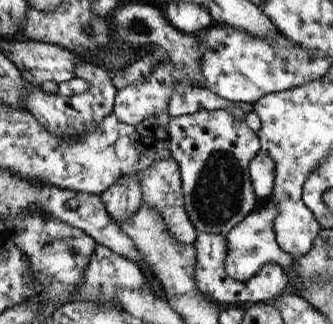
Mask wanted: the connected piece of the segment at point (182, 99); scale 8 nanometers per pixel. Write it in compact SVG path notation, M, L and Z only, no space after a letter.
M191 87L188 90L177 92L172 102L169 103L168 115L173 118L197 113L203 109L208 111L228 109L232 105L232 102L222 99L207 88Z

